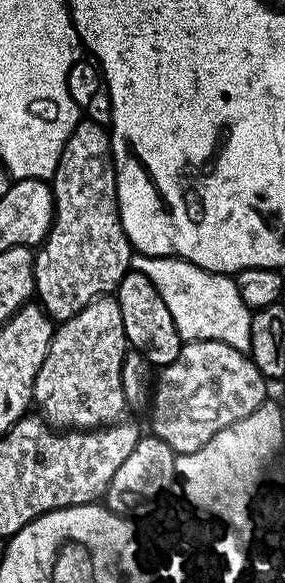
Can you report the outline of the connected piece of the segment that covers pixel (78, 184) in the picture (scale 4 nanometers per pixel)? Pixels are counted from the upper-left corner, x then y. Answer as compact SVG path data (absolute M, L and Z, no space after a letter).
M80 119L73 127L53 178L55 195L55 218L47 240L38 246L35 253L35 291L38 304L43 306L52 322L68 321L81 307L104 295L118 290L121 279L131 269L133 250L131 240L125 235L119 218L119 200L115 182L115 157L111 154L111 134L96 121Z

